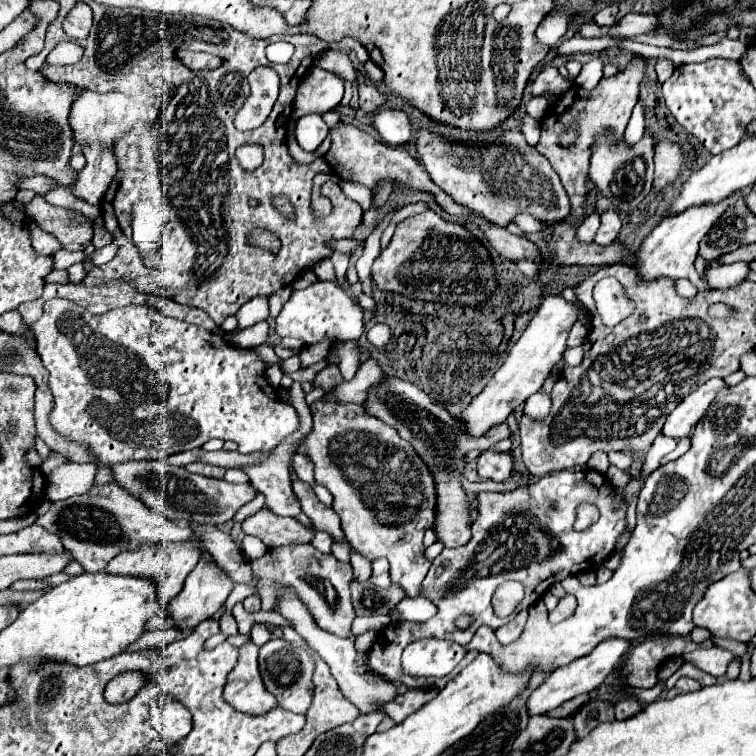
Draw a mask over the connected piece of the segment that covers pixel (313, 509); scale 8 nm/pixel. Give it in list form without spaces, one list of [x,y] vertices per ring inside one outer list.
[[[293,479],[293,491],[295,491],[297,499],[301,501],[303,513],[313,521],[317,531],[325,531],[327,535],[333,537],[333,541],[343,541],[345,539],[345,533],[341,529],[337,513],[333,509],[325,507],[307,483],[303,483],[301,479]]]

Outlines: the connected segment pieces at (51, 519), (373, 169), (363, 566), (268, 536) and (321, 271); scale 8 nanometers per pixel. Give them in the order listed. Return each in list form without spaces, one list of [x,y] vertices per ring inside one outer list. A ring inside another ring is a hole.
[[[93,483],[85,495],[75,495],[63,501],[51,501],[49,511],[37,517],[35,523],[47,529],[49,533],[57,533],[65,549],[71,551],[73,559],[81,563],[87,573],[103,571],[115,555],[127,549],[137,549],[143,543],[183,541],[193,535],[189,527],[183,529],[177,523],[163,517],[161,513],[147,509],[139,499],[135,499],[115,483]]]
[[[339,121],[335,127],[331,127],[329,131],[331,135],[331,147],[325,155],[327,163],[331,165],[333,173],[343,177],[343,179],[351,179],[351,181],[359,181],[363,183],[365,187],[369,189],[375,189],[375,185],[383,179],[391,181],[391,183],[397,183],[397,185],[405,185],[405,187],[413,187],[413,189],[425,189],[425,191],[431,191],[435,193],[437,197],[437,203],[453,213],[453,215],[471,215],[469,209],[465,209],[463,205],[455,203],[449,195],[445,195],[431,179],[429,175],[425,173],[423,165],[417,163],[405,149],[399,149],[399,147],[389,147],[385,145],[383,141],[375,139],[373,135],[369,135],[367,131],[361,131],[359,127],[351,125],[351,123],[345,123],[345,121]]]
[[[354,549],[350,555],[350,564],[353,569],[355,580],[366,581],[372,575],[371,562],[360,553],[357,553]]]
[[[263,507],[253,517],[243,521],[245,535],[259,537],[267,547],[277,545],[289,545],[289,543],[309,543],[313,539],[313,533],[305,529],[297,519],[291,517],[279,517],[271,513],[271,509]],[[277,541],[289,541],[289,543],[277,543]]]
[[[323,259],[321,263],[317,263],[313,271],[317,273],[317,277],[319,277],[321,281],[335,281],[335,269],[333,269],[331,259]]]

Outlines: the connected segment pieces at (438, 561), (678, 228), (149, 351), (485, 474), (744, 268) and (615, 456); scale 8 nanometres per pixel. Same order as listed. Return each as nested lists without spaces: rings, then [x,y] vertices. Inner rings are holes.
[[[565,469],[557,473],[549,473],[539,481],[517,487],[513,491],[481,491],[479,499],[479,515],[473,523],[473,537],[467,545],[455,549],[443,549],[439,557],[433,559],[431,569],[423,581],[421,595],[437,605],[437,615],[427,623],[411,623],[403,621],[401,625],[389,625],[379,633],[377,643],[369,651],[369,665],[373,673],[381,675],[391,683],[403,683],[411,689],[443,689],[449,679],[453,679],[473,657],[465,657],[455,671],[441,679],[411,679],[401,671],[401,651],[411,641],[419,639],[449,639],[459,645],[467,645],[475,631],[481,625],[489,625],[497,629],[501,619],[493,613],[491,597],[495,589],[509,579],[525,583],[525,599],[517,607],[517,611],[531,607],[537,601],[537,593],[547,591],[551,585],[561,583],[569,575],[577,575],[581,571],[597,571],[605,565],[607,557],[617,549],[617,541],[621,533],[625,533],[625,505],[627,499],[617,503],[617,495],[613,485],[603,473],[593,469]],[[589,501],[595,503],[601,511],[597,523],[587,527],[585,531],[573,531],[575,509],[579,503]],[[459,617],[471,617],[471,625],[467,629],[459,629],[455,621]]]
[[[741,189],[737,193],[733,193],[733,197],[727,197],[725,201],[719,201],[717,205],[697,205],[693,209],[687,209],[685,213],[679,213],[677,217],[665,217],[659,227],[655,227],[645,239],[643,245],[637,251],[637,265],[635,269],[639,271],[639,277],[643,279],[659,279],[659,277],[685,277],[698,289],[698,291],[706,288],[701,276],[695,269],[695,257],[697,257],[697,249],[699,249],[699,241],[709,233],[709,229],[717,223],[717,217],[721,217],[721,213],[725,213],[725,209],[729,209],[729,205],[733,205],[733,201],[737,201],[737,197],[745,197],[749,189]]]
[[[53,297],[49,301],[45,301],[43,305],[43,317],[33,325],[33,333],[37,339],[37,347],[39,347],[39,357],[45,365],[45,369],[49,372],[49,387],[53,395],[53,409],[49,413],[49,423],[53,425],[53,429],[57,433],[61,433],[65,439],[83,445],[91,459],[103,465],[113,465],[113,463],[123,463],[123,461],[139,461],[139,459],[157,459],[157,461],[165,461],[169,455],[179,453],[179,451],[187,451],[187,449],[195,449],[201,447],[205,441],[209,441],[211,437],[223,439],[223,441],[235,441],[239,447],[239,453],[255,453],[255,451],[269,451],[273,447],[277,447],[285,437],[289,437],[291,433],[295,433],[299,429],[299,415],[297,409],[293,405],[283,403],[275,389],[269,387],[263,371],[265,371],[265,361],[261,361],[255,353],[247,351],[247,349],[239,349],[233,347],[229,343],[225,343],[223,337],[209,333],[203,327],[179,321],[179,319],[169,319],[165,315],[161,315],[159,309],[151,307],[151,305],[125,305],[119,309],[111,309],[103,315],[96,315],[69,299],[61,299],[61,297]]]
[[[487,449],[477,457],[477,473],[481,479],[505,481],[511,475],[511,467],[513,467],[511,453],[499,453]]]
[[[713,261],[707,273],[707,281],[709,281],[709,287],[713,289],[733,289],[735,285],[741,285],[743,281],[747,281],[749,273],[751,269],[749,269],[749,263],[745,261],[731,263],[731,265]]]
[[[611,451],[608,453],[608,459],[610,464],[627,471],[633,462],[633,454],[624,451]]]

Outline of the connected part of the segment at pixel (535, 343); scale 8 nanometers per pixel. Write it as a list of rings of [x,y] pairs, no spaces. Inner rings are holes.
[[[547,295],[543,299],[543,305],[535,313],[533,321],[527,325],[521,339],[517,341],[517,345],[511,347],[507,361],[497,369],[497,373],[487,383],[487,387],[459,415],[459,419],[465,423],[465,429],[471,435],[479,437],[489,427],[503,423],[507,419],[507,415],[515,411],[517,405],[521,405],[529,395],[533,395],[541,389],[545,377],[551,373],[553,365],[561,359],[561,355],[567,347],[565,341],[567,341],[569,329],[577,321],[581,311],[583,311],[583,305],[577,297],[575,297],[575,303],[569,303],[563,295]]]

